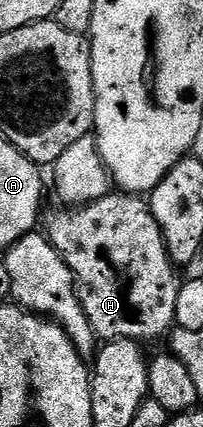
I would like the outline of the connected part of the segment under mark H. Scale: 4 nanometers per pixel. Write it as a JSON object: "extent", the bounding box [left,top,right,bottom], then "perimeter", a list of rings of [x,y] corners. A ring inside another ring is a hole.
{"extent":[44,190,183,342],"perimeter":[[[114,190],[111,191],[110,195],[100,198],[96,202],[75,207],[73,211],[62,211],[66,212],[56,213],[55,216],[47,222],[46,228],[44,224],[44,232],[50,243],[53,244],[54,249],[64,258],[68,270],[72,270],[74,282],[78,290],[78,301],[84,306],[84,314],[92,326],[95,337],[102,342],[109,342],[111,340],[132,340],[135,342],[143,342],[142,340],[158,340],[161,336],[162,339],[169,337],[172,329],[175,327],[174,319],[176,318],[176,300],[180,298],[183,277],[181,275],[178,276],[179,269],[176,267],[174,259],[168,254],[166,243],[164,242],[164,234],[160,230],[160,226],[152,214],[149,203],[147,203],[141,195]]]}

